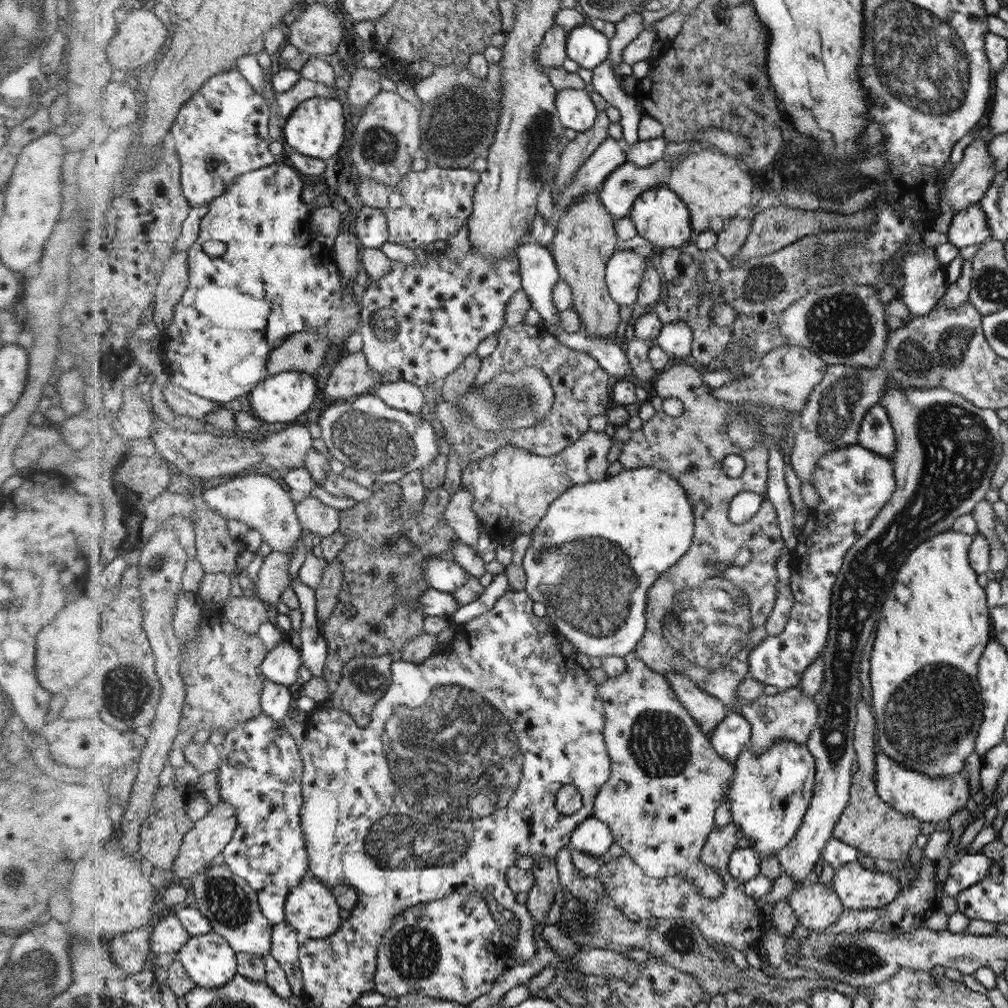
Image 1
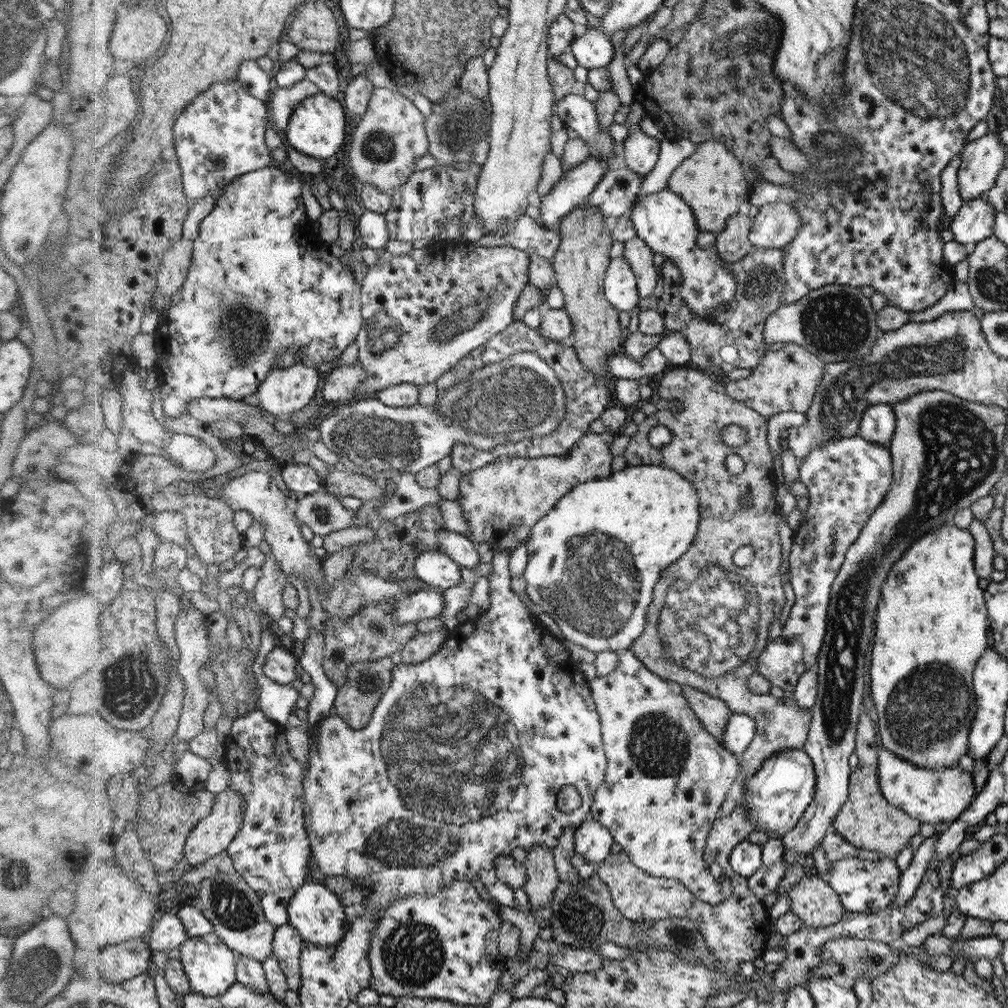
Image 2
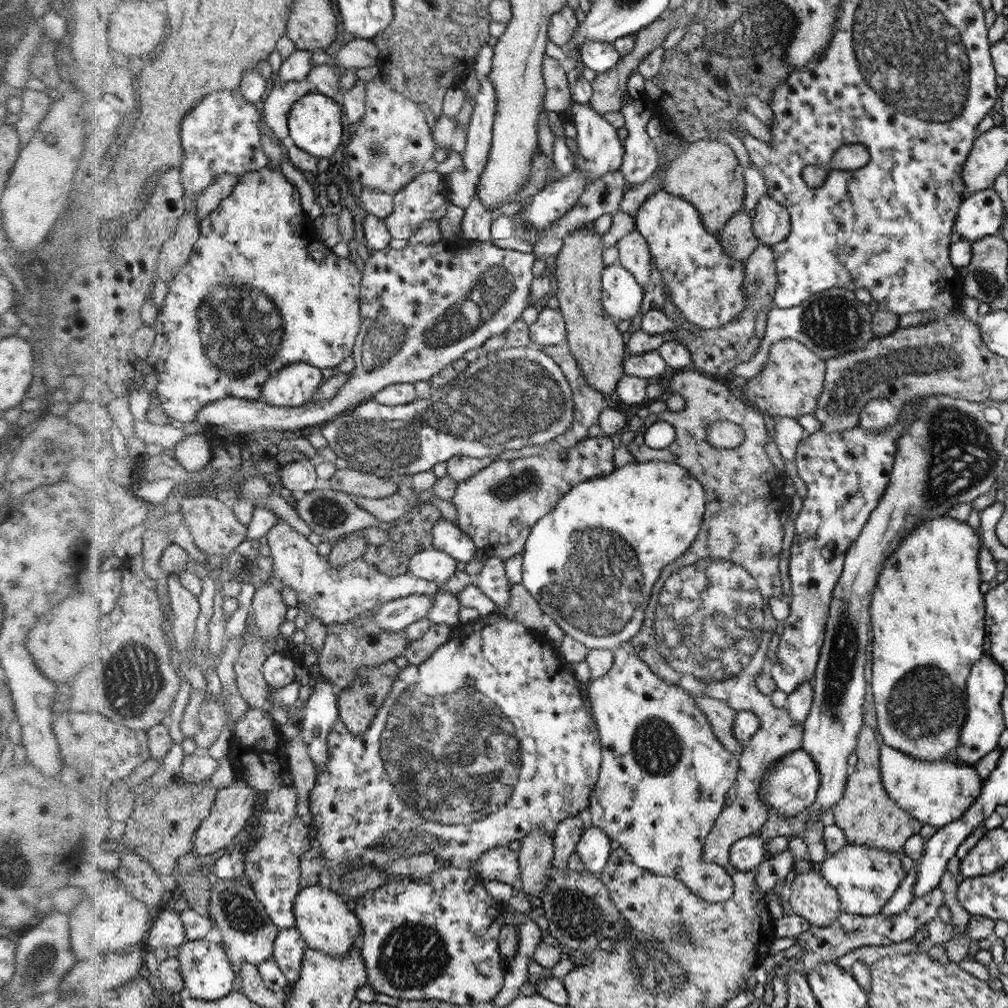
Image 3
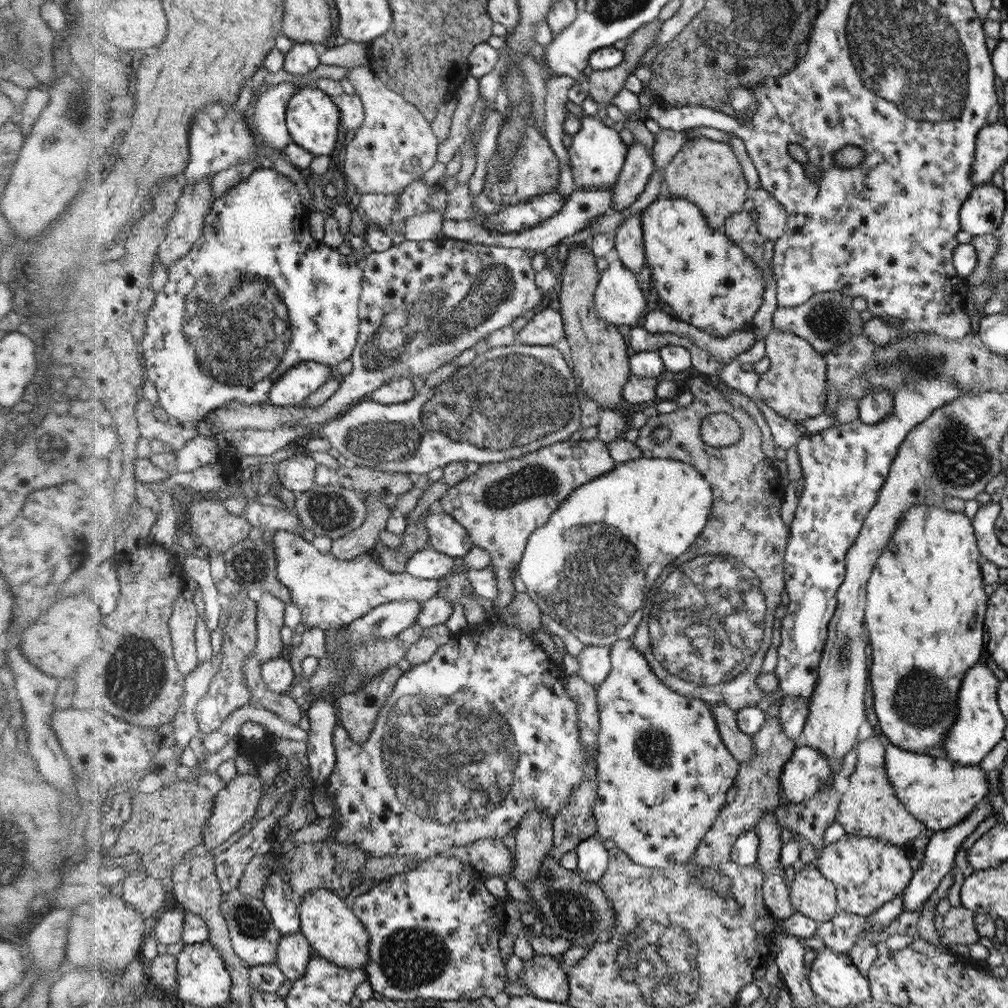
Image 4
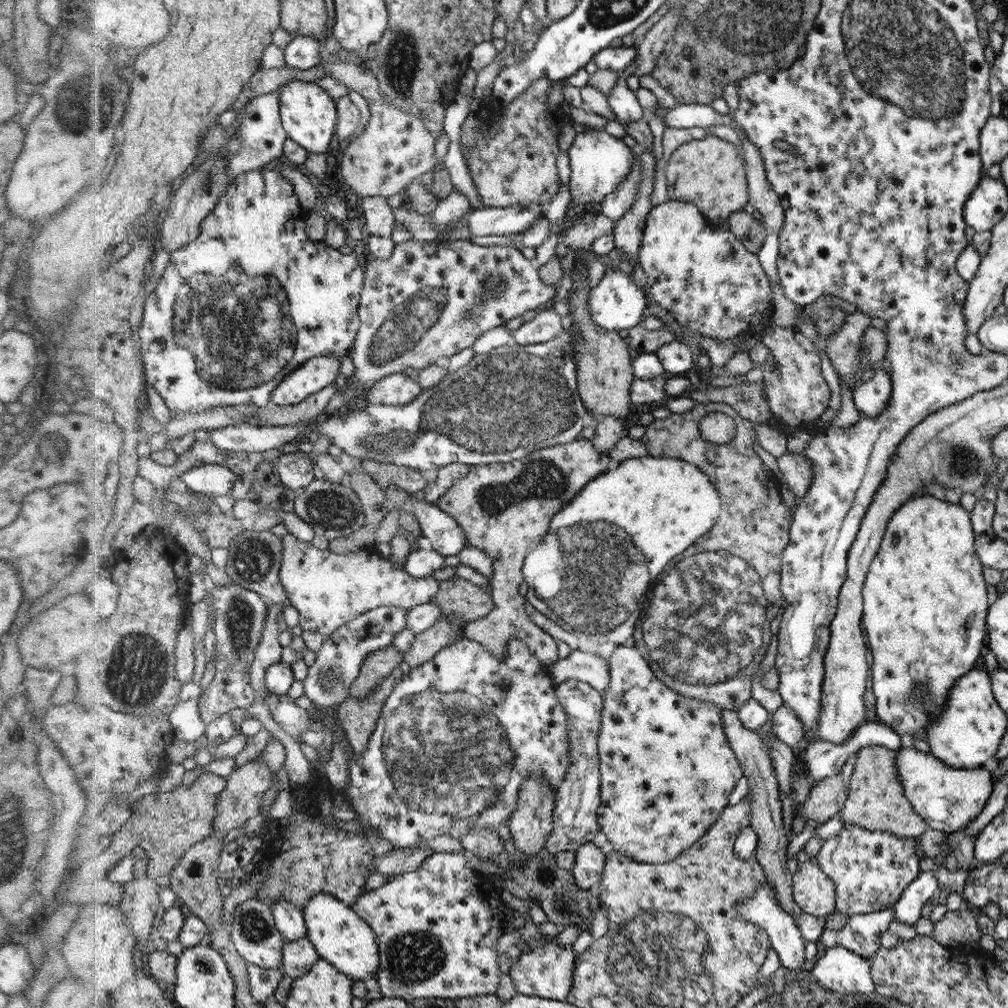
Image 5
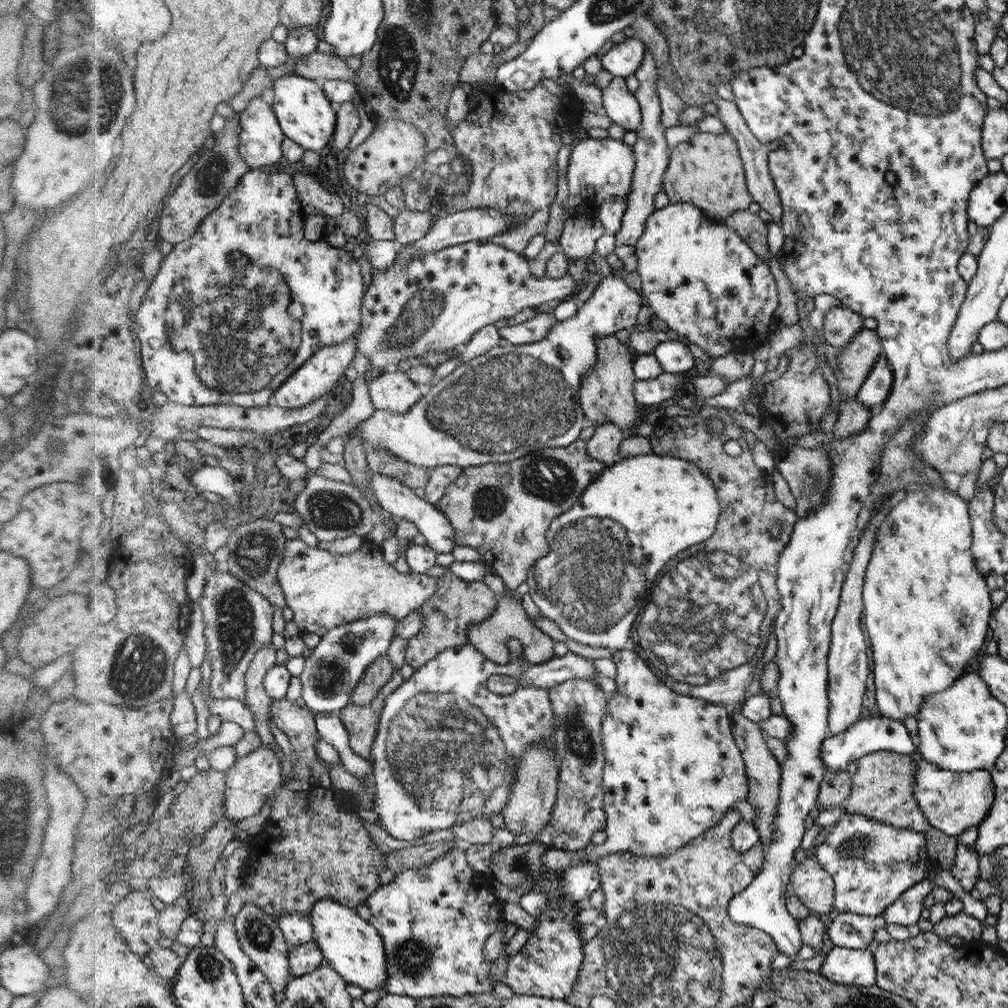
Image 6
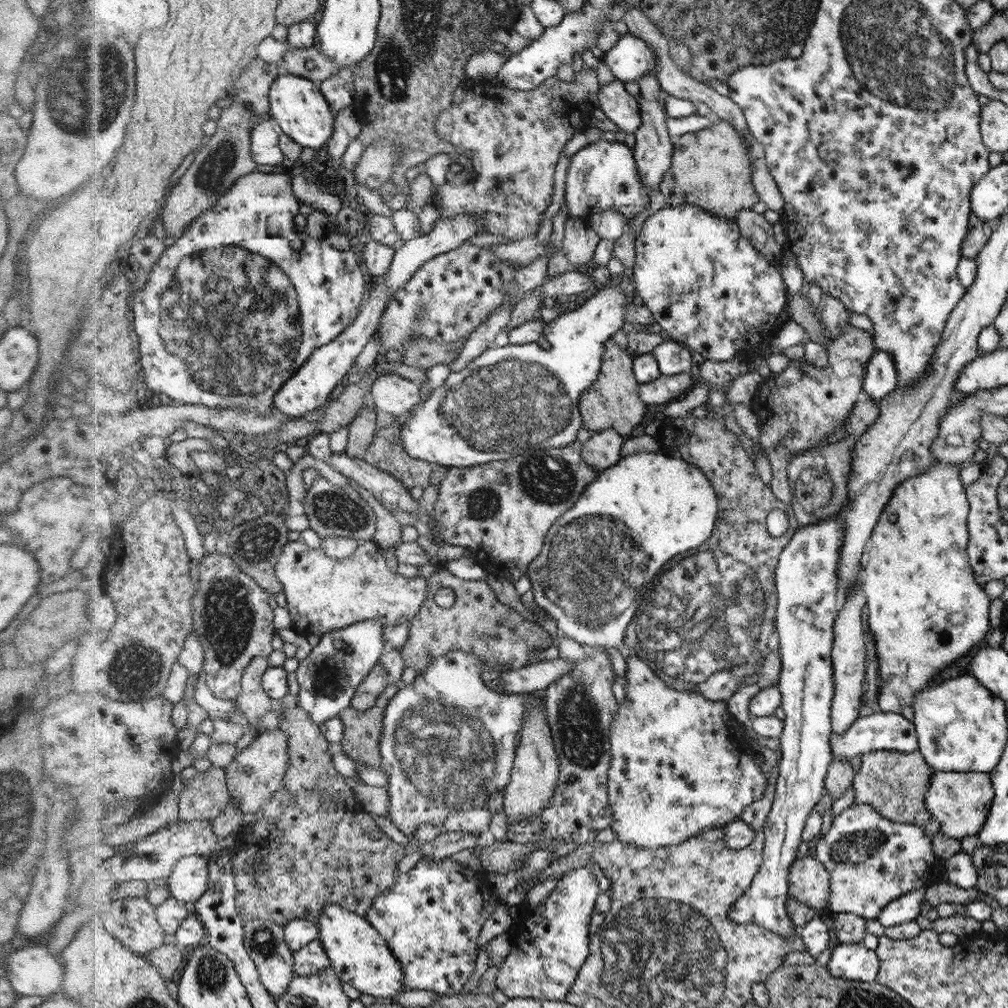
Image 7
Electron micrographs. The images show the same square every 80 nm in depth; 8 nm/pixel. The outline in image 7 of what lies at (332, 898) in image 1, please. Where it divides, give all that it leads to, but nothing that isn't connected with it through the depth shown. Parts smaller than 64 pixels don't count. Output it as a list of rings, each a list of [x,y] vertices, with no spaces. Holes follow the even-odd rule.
[[[332,904],[321,916],[320,939],[332,959],[332,967],[342,982],[348,982],[361,994],[371,994],[377,1000],[388,1000],[405,991],[405,975],[400,960],[389,948],[385,937],[365,919],[348,909]]]

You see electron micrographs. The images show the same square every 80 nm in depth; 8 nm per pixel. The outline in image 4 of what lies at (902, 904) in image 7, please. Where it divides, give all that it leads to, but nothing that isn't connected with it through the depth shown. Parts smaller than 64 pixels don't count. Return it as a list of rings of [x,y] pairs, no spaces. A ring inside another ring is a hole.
[[[986,796],[984,800],[973,810],[969,818],[964,823],[958,824],[948,830],[935,832],[934,836],[927,842],[924,858],[921,860],[919,868],[913,872],[913,878],[910,879],[909,886],[905,888],[904,892],[904,910],[903,911],[917,911],[922,910],[924,904],[930,899],[931,894],[938,888],[942,878],[948,874],[955,866],[955,856],[958,850],[961,849],[966,838],[978,825],[991,816],[991,802],[990,796]]]

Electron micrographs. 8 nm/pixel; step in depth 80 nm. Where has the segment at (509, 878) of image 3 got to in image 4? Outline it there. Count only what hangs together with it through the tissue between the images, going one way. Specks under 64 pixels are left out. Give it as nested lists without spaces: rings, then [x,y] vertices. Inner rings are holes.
[[[500,839],[475,840],[469,846],[470,866],[482,872],[485,877],[490,874],[504,876],[512,872],[513,854]]]

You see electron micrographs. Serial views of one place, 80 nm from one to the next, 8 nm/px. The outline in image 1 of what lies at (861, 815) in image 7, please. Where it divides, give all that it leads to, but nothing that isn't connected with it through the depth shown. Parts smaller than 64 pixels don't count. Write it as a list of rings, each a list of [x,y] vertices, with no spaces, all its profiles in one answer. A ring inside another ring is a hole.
[[[857,860],[843,864],[834,873],[833,890],[841,898],[844,909],[852,911],[860,909],[878,909],[885,907],[886,904],[893,903],[900,895],[900,881],[895,878],[893,872],[884,872],[877,869],[866,868]]]

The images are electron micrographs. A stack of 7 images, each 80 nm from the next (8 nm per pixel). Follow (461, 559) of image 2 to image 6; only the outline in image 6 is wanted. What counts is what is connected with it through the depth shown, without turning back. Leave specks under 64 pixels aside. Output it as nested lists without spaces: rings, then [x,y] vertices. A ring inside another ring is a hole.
[[[370,470],[367,473],[372,475],[371,488],[374,491],[377,502],[389,514],[397,520],[406,518],[414,522],[419,532],[422,533],[429,547],[437,554],[448,554],[452,552],[457,545],[455,541],[455,530],[451,522],[445,517],[445,514],[438,510],[435,505],[427,502],[414,493],[414,490],[404,486],[395,478],[376,474]]]

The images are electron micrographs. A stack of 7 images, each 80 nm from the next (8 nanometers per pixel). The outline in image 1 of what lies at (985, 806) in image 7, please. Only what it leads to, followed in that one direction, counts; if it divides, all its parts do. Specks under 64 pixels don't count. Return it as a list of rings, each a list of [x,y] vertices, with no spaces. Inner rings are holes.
[[[886,752],[878,753],[877,757],[878,793],[882,801],[893,806],[898,812],[916,817],[923,822],[946,822],[957,810],[971,805],[971,790],[966,774],[958,773],[942,779],[928,777],[917,770],[906,769],[899,761],[894,761]]]

